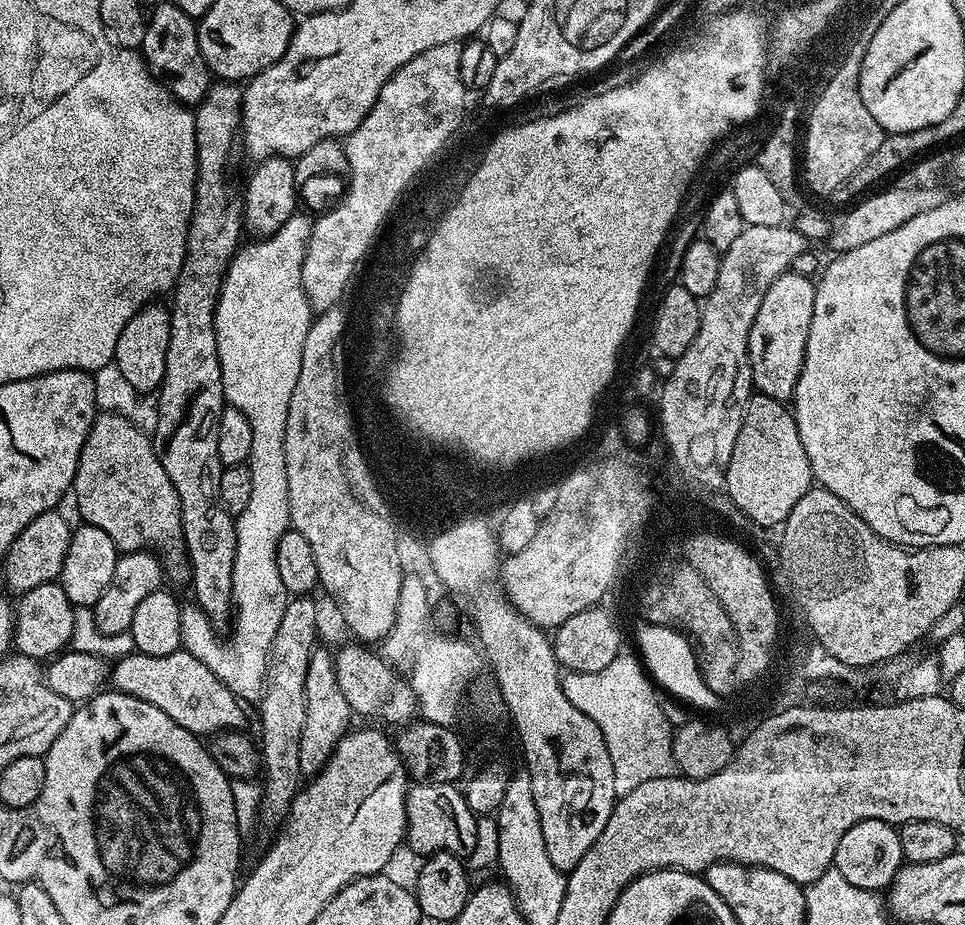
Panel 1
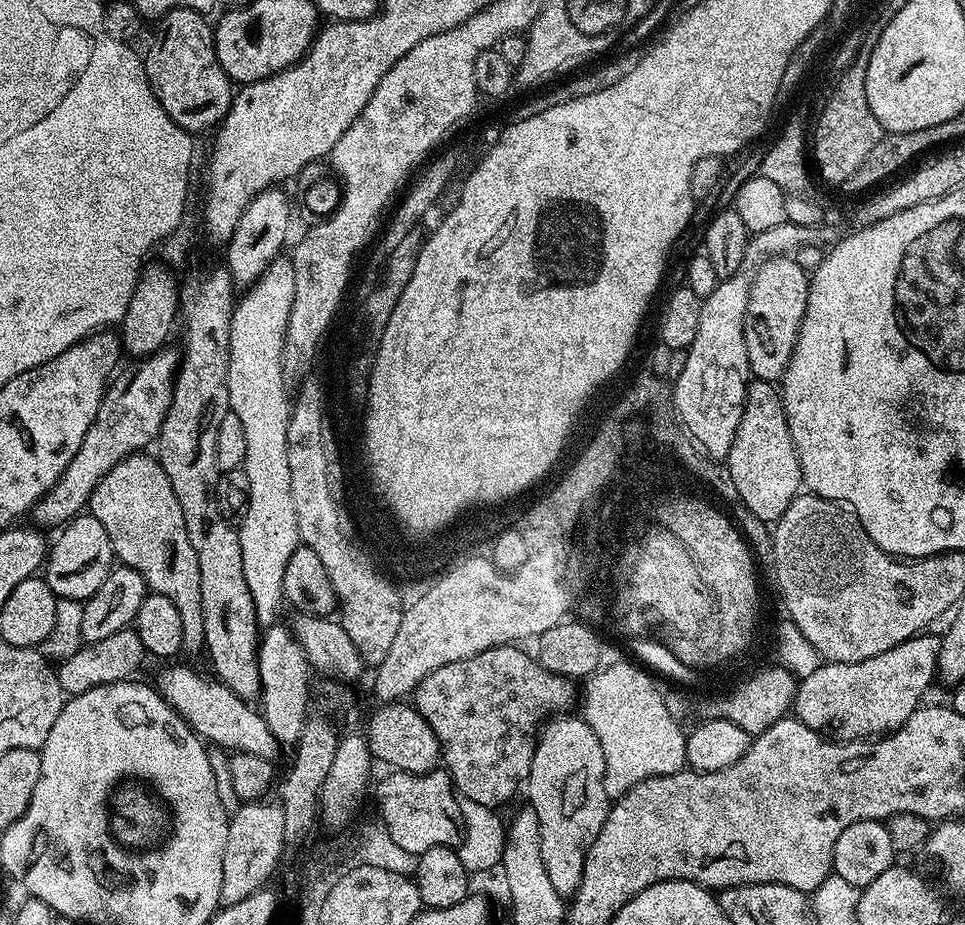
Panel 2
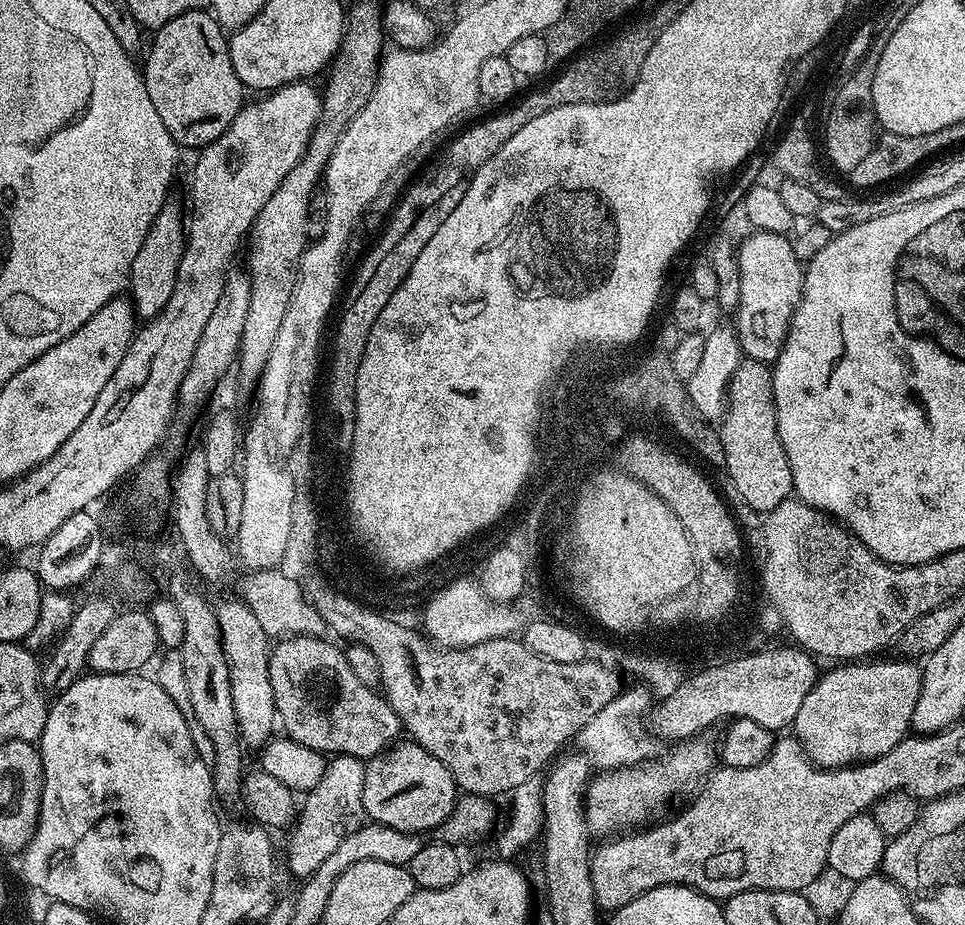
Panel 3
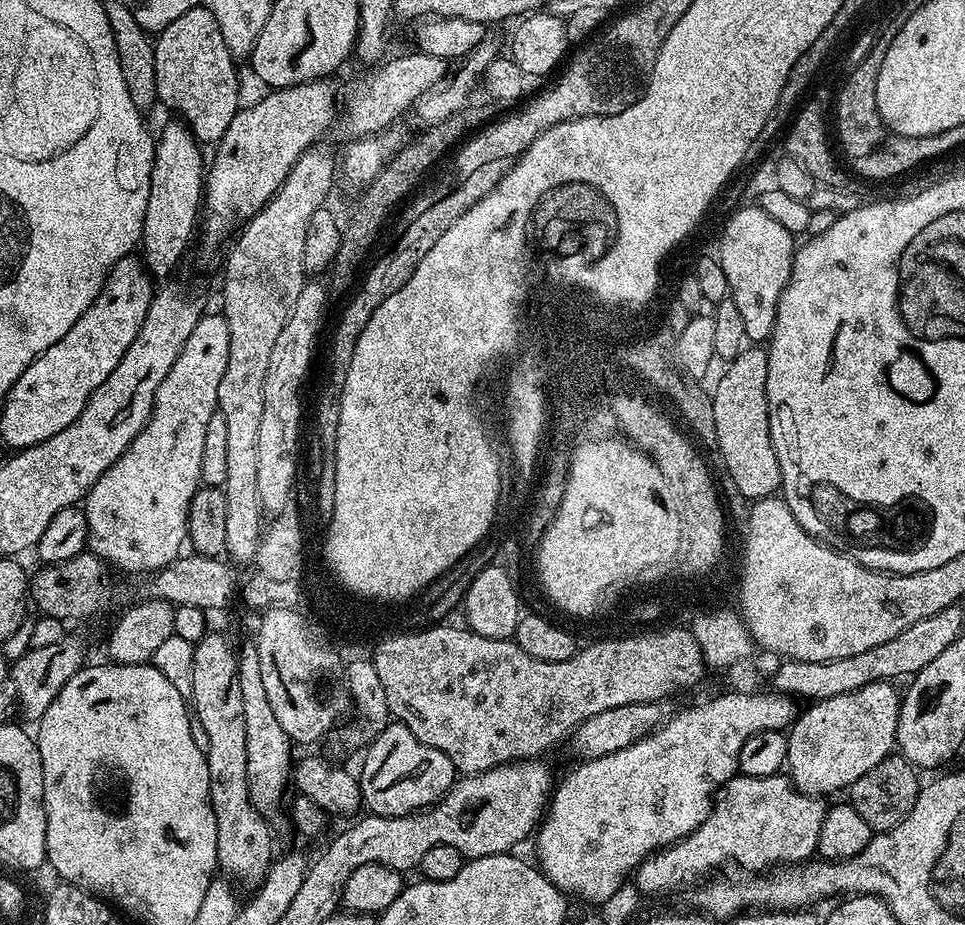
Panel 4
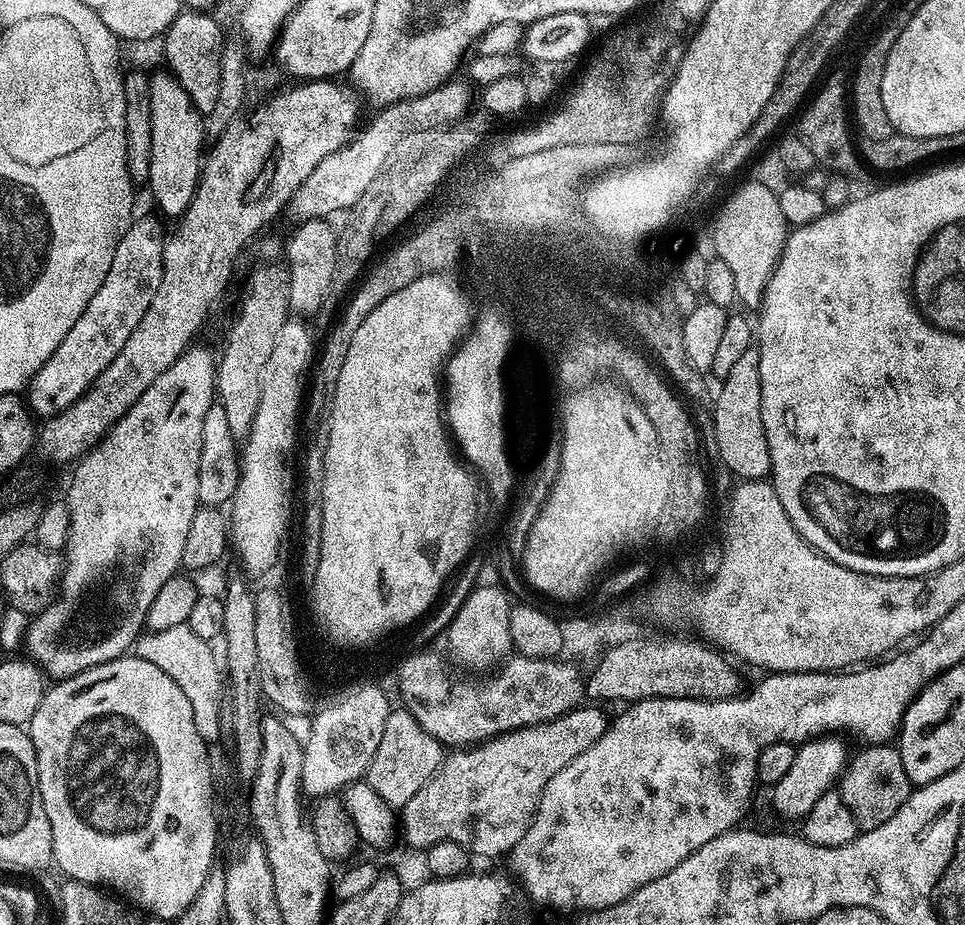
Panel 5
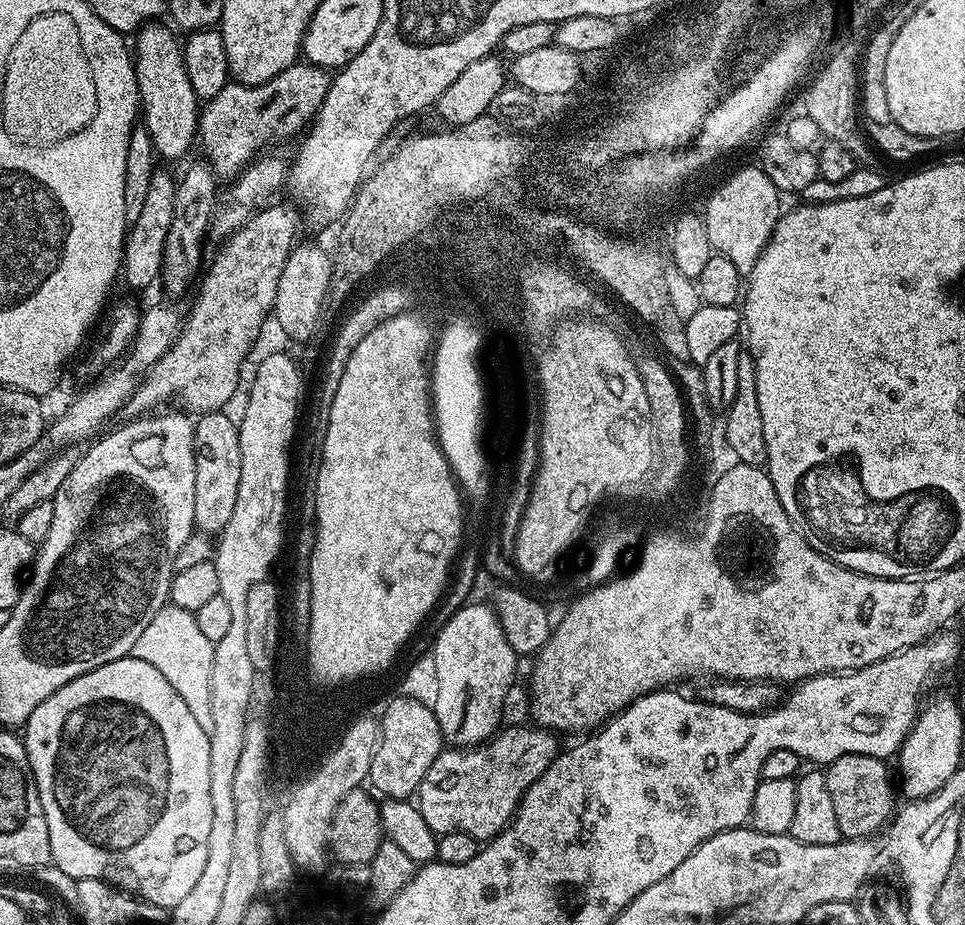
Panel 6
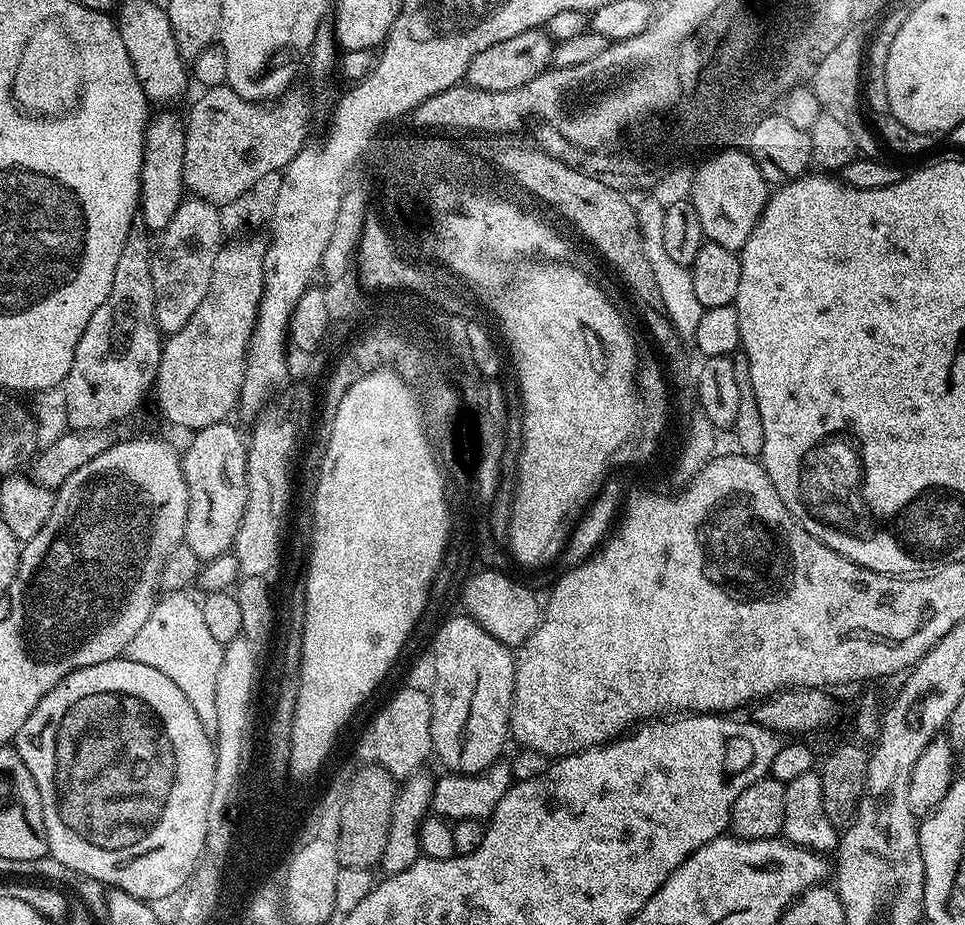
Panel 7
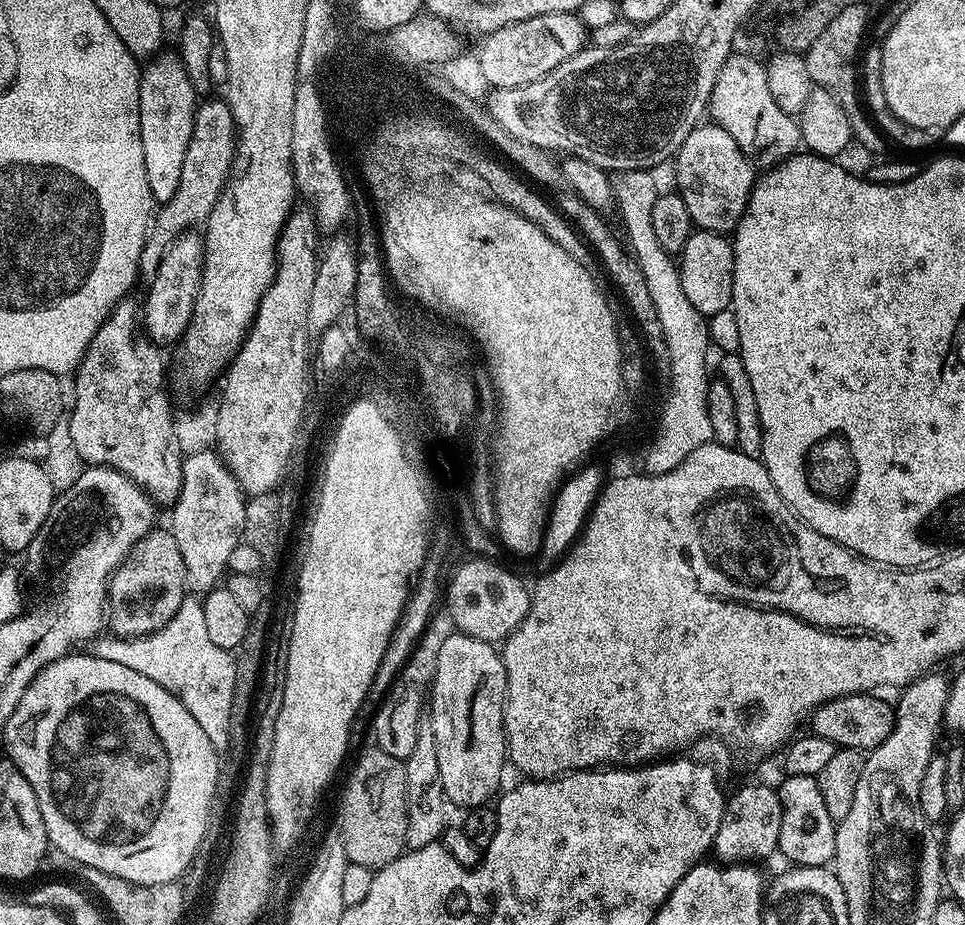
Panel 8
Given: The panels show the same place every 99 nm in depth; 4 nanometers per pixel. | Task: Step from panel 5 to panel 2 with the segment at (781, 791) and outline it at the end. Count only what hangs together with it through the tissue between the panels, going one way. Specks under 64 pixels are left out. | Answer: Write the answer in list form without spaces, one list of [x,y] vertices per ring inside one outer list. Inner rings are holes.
[[[921,634],[912,636],[906,642],[896,644],[890,650],[882,650],[882,654],[874,654],[874,658],[866,658],[862,662],[846,662],[845,664],[821,663],[814,674],[803,677],[796,685],[794,701],[795,719],[806,726],[817,730],[824,728],[840,728],[841,741],[879,738],[889,732],[898,730],[921,707],[924,691],[937,679],[936,659],[940,653],[941,637]]]

